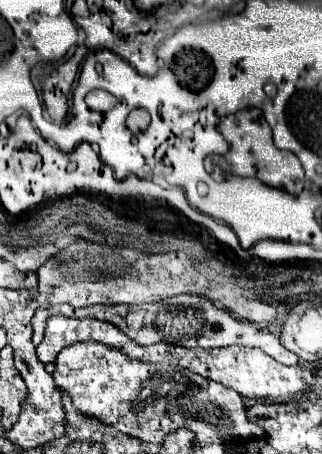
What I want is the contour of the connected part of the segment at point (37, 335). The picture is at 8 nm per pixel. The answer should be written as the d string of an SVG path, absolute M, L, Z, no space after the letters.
M36 310L34 318L32 318L32 328L34 328L34 336L32 336L32 342L38 346L42 342L42 336L44 336L44 324L46 320L52 316L52 310Z

